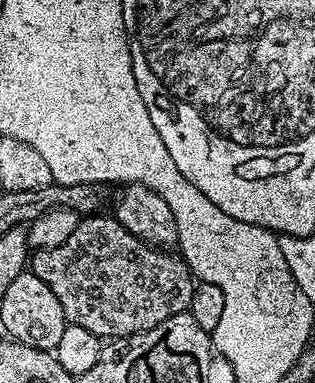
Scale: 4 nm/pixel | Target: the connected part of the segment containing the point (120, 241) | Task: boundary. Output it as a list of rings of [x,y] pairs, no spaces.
[[[92,213],[80,218],[77,229],[73,229],[73,234],[69,236],[69,241],[65,241],[65,245],[57,245],[57,249],[35,251],[29,259],[30,271],[37,277],[41,277],[41,281],[45,281],[45,285],[49,285],[49,289],[53,289],[53,293],[57,296],[57,301],[61,301],[61,309],[65,313],[68,324],[81,325],[81,329],[89,329],[89,333],[99,336],[104,341],[114,341],[127,339],[131,335],[139,335],[142,331],[148,331],[157,325],[161,325],[161,321],[169,321],[169,317],[184,314],[191,306],[191,298],[195,292],[196,284],[190,269],[187,268],[186,261],[170,250],[150,247],[148,243],[141,242],[137,237],[133,237],[133,233],[129,233],[129,229],[125,229],[125,225],[121,225],[110,214],[103,214]]]

